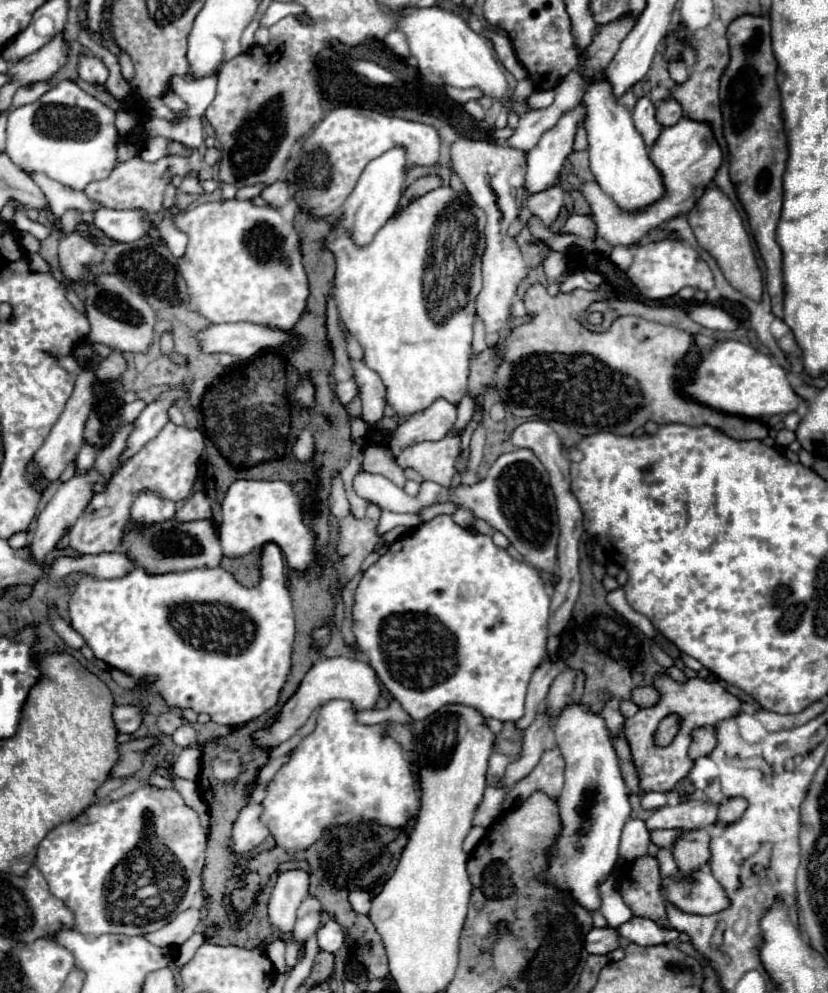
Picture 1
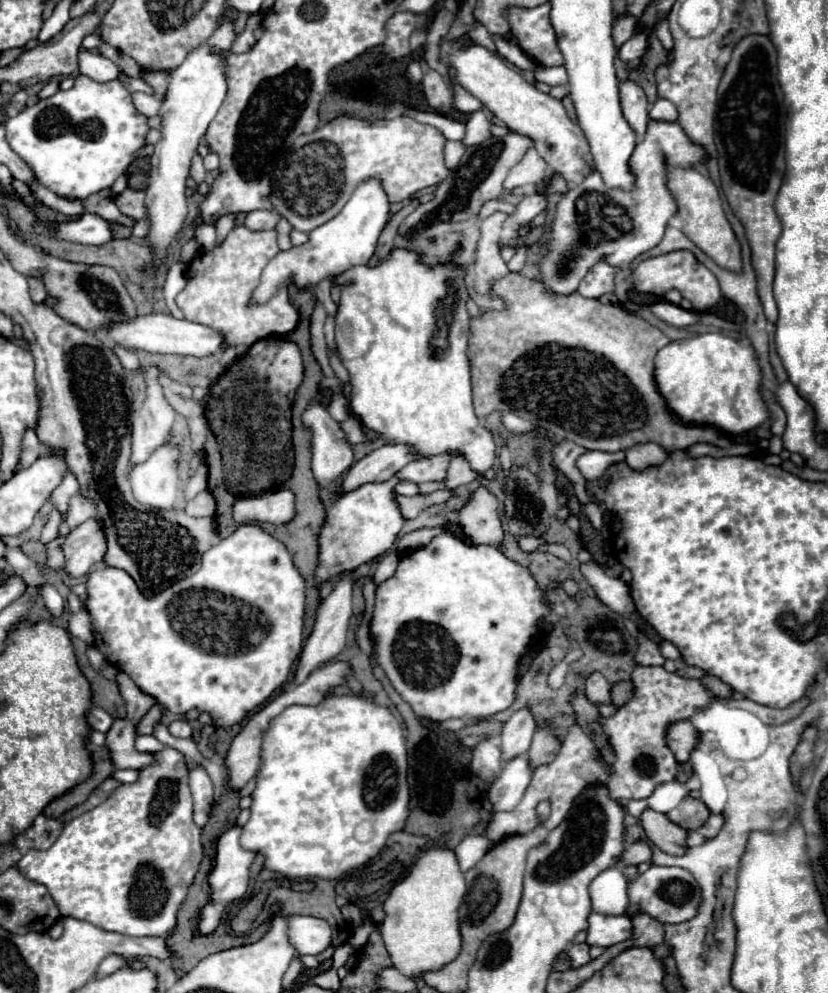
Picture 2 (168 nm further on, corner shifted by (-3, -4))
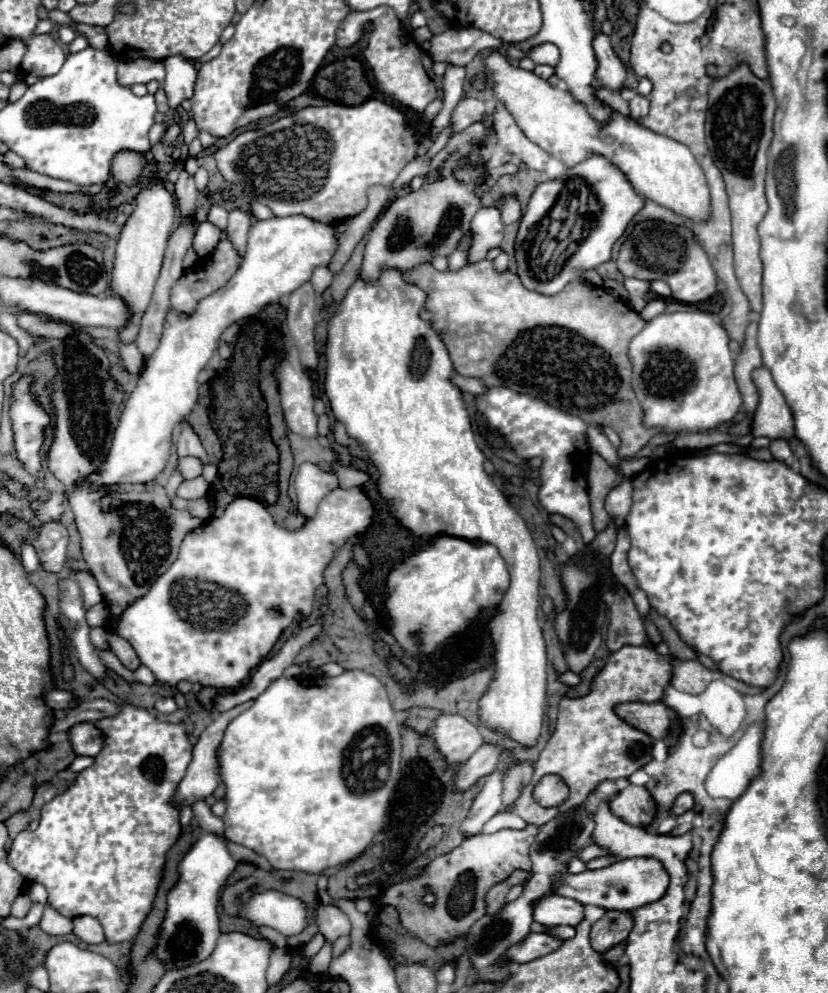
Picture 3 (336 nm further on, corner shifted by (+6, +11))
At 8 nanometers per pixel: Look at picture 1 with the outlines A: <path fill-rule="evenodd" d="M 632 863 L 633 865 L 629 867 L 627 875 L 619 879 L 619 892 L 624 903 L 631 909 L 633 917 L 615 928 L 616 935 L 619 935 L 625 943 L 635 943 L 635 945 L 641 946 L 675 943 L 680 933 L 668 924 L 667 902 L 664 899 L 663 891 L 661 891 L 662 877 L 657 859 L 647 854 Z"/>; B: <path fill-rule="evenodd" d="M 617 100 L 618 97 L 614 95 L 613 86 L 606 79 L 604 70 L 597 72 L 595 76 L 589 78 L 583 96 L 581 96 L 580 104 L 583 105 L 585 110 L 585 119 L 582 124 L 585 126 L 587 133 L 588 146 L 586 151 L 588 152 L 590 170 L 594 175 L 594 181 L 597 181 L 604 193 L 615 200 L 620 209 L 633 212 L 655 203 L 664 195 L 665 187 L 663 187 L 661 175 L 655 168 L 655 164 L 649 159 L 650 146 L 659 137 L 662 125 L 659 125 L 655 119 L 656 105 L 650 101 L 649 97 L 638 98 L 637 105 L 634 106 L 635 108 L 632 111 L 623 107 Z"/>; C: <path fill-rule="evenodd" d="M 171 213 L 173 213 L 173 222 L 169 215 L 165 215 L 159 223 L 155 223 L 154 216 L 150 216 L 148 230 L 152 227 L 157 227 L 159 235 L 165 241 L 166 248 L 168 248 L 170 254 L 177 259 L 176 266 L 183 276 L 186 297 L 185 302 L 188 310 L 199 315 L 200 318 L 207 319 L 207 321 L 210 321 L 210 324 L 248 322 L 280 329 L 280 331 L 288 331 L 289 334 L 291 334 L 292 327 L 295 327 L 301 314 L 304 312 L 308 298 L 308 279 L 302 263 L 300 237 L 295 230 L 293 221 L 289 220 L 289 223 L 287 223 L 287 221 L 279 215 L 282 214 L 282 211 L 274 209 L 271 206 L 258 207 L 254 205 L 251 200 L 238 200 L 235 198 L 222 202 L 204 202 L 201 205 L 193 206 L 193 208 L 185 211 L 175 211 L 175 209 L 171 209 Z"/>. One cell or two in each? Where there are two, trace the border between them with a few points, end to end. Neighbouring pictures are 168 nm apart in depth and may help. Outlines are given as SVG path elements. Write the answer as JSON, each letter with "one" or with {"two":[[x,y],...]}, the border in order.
{"A":{"two":[[633,916],[649,918],[657,925],[669,926]]},"B":{"two":[[632,111],[631,118],[634,128],[649,148]]},"C":{"two":[[173,222],[173,225],[179,228],[188,238],[183,254],[177,259]]}}

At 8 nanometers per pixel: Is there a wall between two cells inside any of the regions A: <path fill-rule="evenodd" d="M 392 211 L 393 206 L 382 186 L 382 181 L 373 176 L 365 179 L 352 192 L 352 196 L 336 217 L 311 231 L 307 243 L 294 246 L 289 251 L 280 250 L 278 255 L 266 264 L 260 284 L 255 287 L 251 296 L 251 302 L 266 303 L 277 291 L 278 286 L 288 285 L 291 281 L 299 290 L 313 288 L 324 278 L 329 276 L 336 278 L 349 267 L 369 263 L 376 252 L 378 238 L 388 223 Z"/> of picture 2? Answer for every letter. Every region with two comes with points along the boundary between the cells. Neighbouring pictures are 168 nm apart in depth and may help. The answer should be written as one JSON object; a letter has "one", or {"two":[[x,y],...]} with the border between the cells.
{"A":"one"}

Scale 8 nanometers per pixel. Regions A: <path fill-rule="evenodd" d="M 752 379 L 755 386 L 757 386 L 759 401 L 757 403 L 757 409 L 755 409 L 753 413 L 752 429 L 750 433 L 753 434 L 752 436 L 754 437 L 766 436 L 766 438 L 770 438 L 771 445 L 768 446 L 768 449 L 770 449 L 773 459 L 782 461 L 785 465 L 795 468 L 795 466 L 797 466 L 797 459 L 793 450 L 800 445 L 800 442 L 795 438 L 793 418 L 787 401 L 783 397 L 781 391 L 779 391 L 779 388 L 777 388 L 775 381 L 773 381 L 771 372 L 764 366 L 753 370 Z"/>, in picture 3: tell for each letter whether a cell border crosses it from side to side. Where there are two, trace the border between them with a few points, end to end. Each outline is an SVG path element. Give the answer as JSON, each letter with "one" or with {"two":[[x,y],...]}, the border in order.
{"A":{"two":[[771,441],[776,438],[784,439],[792,450]]}}

